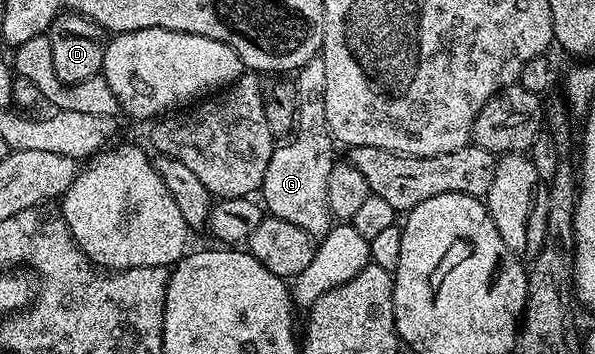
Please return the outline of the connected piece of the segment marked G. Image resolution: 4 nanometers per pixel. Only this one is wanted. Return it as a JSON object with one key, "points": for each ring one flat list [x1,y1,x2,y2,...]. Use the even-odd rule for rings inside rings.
{"points":[[323,57,311,58,305,66,300,67,294,78,294,97,296,128,291,137,281,141,273,149,270,164,266,164,262,202,271,217,290,220,290,224,298,224,298,228,302,228,302,232,306,232,313,240,320,240,334,225,334,217,330,205,327,204,327,177,334,163,332,157,334,139,326,124,326,68]]}

